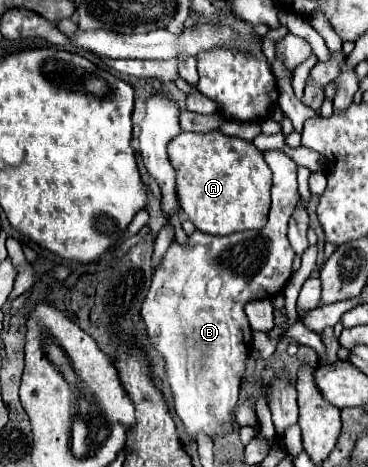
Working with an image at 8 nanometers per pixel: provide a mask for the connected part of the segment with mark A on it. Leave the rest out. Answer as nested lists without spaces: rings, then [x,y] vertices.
[[[180,133],[168,145],[176,167],[180,209],[196,229],[210,235],[230,235],[244,229],[262,229],[270,211],[272,171],[254,143],[240,137],[210,133]]]

